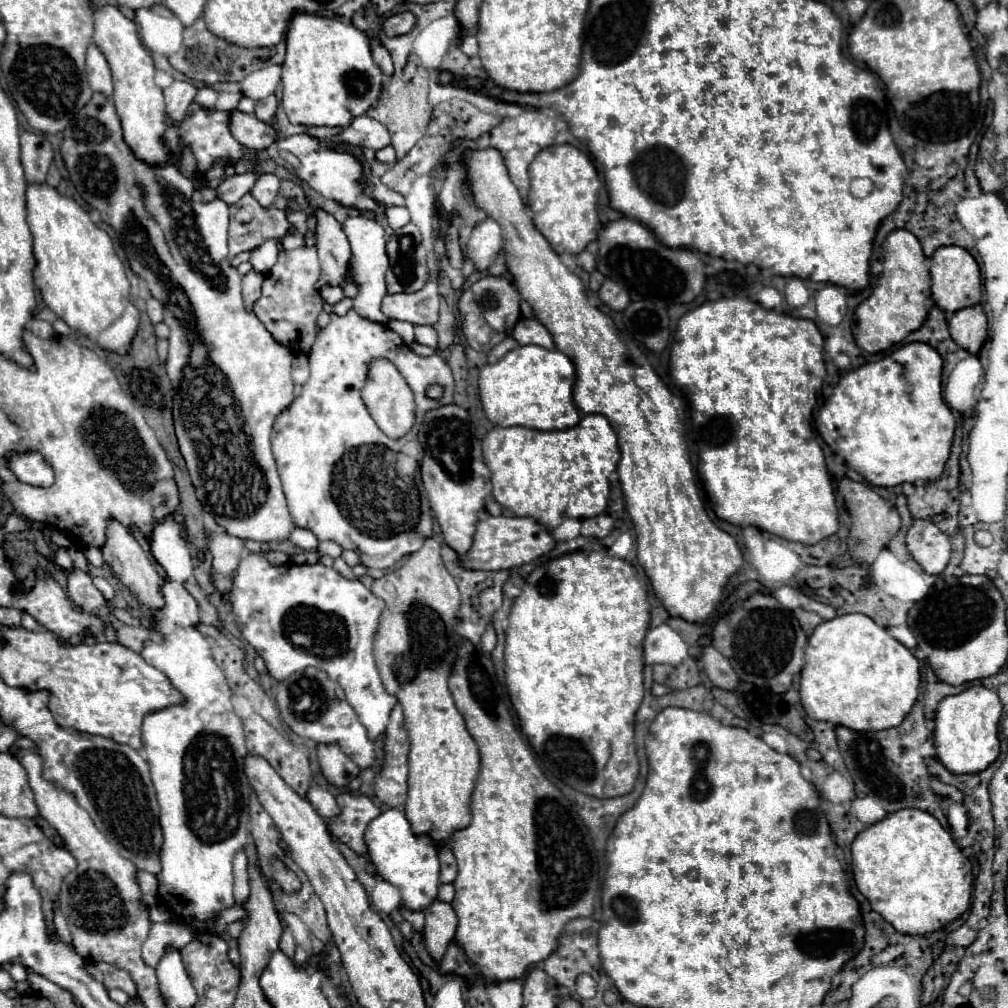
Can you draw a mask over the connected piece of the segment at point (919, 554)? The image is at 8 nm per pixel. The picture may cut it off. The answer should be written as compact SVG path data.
M915 520L907 532L907 548L927 574L941 574L951 556L949 536L929 520Z

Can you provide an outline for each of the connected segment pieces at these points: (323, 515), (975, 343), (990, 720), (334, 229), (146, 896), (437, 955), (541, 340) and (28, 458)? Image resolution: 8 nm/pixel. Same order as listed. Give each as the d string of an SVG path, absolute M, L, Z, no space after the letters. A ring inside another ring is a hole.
M349 310L345 316L331 314L331 322L319 330L311 346L309 364L309 380L303 384L301 394L291 402L291 406L287 406L287 410L283 410L279 418L275 418L271 438L293 524L311 530L319 540L333 540L341 548L355 548L361 556L361 562L369 568L387 570L401 556L419 550L423 544L421 540L433 532L433 512L429 508L421 480L417 480L419 462L423 458L423 446L417 440L417 432L427 410L453 402L451 368L439 354L427 358L417 356L389 326L365 320L355 310ZM375 358L387 358L389 362L393 362L415 394L417 422L411 432L399 440L387 438L379 430L361 398L369 364ZM435 384L443 388L443 396L439 400L427 396L427 388Z
M981 304L957 310L949 320L949 334L957 346L977 354L987 338L987 318Z
M973 686L961 694L947 696L939 702L935 714L935 750L941 764L951 774L977 774L993 764L999 756L999 720L1001 702L995 690Z
M317 208L313 212L317 216L317 252L321 262L321 278L319 286L339 284L345 290L347 298L355 298L357 288L345 280L345 272L351 258L351 248L343 226L325 210Z
M139 872L139 876L137 876L137 880L139 880L139 884L141 884L141 890L143 890L143 900L145 900L145 904L149 904L149 906L153 906L155 902L157 902L157 878L153 876L153 874L147 874L147 872Z
M433 900L423 912L425 912L423 938L425 938L427 952L435 960L441 960L447 944L455 936L457 914L449 902L441 902L441 900Z
M521 318L511 334L519 344L537 344L543 348L553 348L553 338L547 328L535 318Z
M37 452L11 454L9 466L21 482L27 482L33 486L51 486L53 484L53 470L51 466L45 464L43 456Z

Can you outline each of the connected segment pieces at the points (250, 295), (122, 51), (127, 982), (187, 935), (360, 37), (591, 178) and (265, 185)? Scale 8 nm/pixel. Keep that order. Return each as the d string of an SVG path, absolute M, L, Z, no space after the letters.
M253 270L247 276L243 276L243 302L249 312L253 312L253 306L259 300L261 284L263 284L263 276Z
M89 6L91 18L93 18L93 42L103 52L105 60L109 62L111 74L113 74L113 104L117 108L117 114L121 118L123 136L125 142L131 146L137 158L149 162L149 164L165 164L169 160L169 154L161 142L165 132L165 102L163 102L163 90L155 84L155 66L153 58L139 40L137 24L121 14L117 6Z
M91 962L91 964L87 964L87 972L95 980L103 982L107 988L121 988L131 998L137 996L137 990L133 988L133 980L131 980L131 976L125 970L119 970L115 966L105 964L105 962Z
M167 922L153 924L147 942L143 944L143 960L149 966L157 966L159 960L171 950L181 950L193 938L193 928L189 924Z
M295 14L287 30L287 54L283 62L283 108L291 124L303 126L341 126L347 128L353 118L363 116L379 98L383 90L383 72L373 62L371 42L365 32L357 30L351 23L323 18L315 14Z
M561 144L541 150L535 160L529 166L529 178L531 178L531 190L529 190L529 210L533 212L533 224L535 228L547 238L551 248L561 254L579 254L585 250L589 242L597 238L597 192L603 186L601 178L594 163L579 152L575 146Z
M261 174L257 178L251 194L263 208L269 208L273 204L275 196L279 194L279 178L275 174Z

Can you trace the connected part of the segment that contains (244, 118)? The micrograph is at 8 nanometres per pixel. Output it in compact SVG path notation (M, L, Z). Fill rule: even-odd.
M239 110L231 112L231 132L249 150L265 150L277 140L277 130L271 124Z

